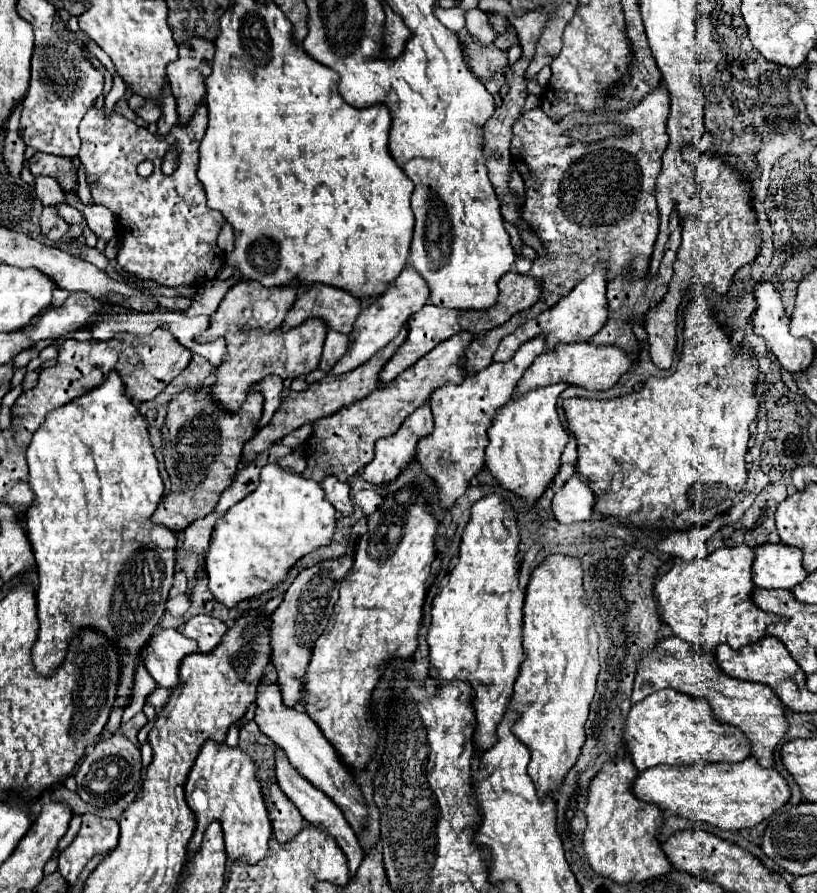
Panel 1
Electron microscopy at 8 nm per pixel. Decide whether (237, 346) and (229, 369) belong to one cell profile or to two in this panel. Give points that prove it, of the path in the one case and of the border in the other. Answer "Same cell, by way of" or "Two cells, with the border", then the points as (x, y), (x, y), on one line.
Same cell, by way of (235, 358)

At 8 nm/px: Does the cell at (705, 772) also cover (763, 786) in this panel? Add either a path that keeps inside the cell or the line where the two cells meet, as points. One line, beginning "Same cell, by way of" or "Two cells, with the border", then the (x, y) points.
Same cell, by way of (736, 788)

